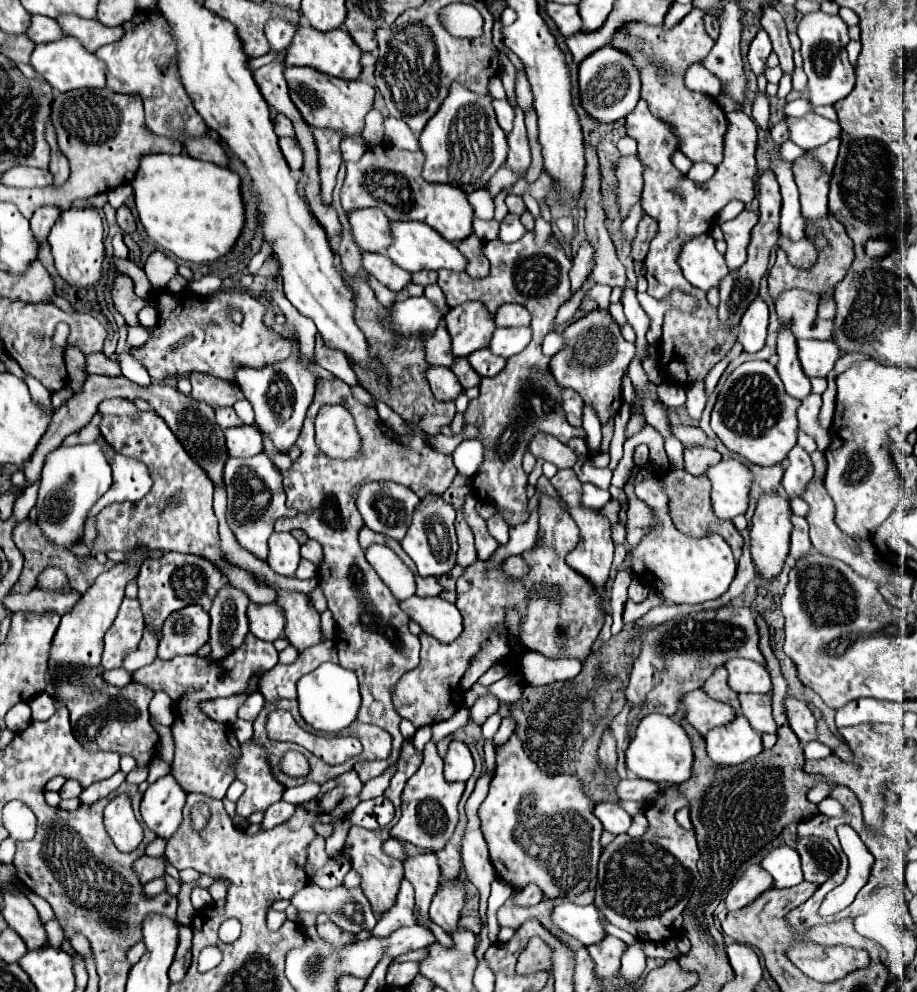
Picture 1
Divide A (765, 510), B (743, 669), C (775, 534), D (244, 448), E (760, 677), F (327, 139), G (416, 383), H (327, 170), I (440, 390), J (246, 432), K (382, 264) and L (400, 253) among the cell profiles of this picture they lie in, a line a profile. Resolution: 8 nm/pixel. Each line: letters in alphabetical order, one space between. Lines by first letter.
A C
B E
D J
F H
G
I
K
L

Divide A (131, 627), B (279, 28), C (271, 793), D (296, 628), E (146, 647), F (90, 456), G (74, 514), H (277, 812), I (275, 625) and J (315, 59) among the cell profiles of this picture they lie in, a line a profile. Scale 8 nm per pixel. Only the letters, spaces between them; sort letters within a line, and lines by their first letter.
A
B
C
D
E
F G
H
I
J

